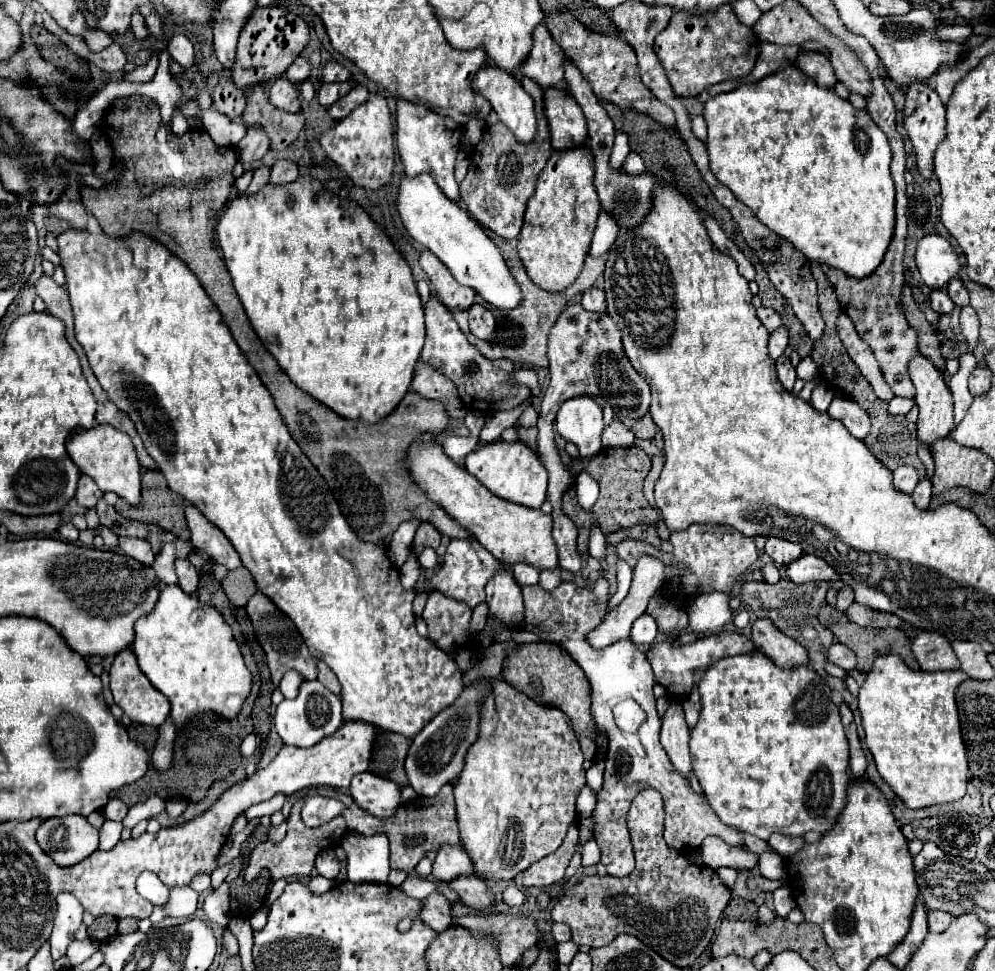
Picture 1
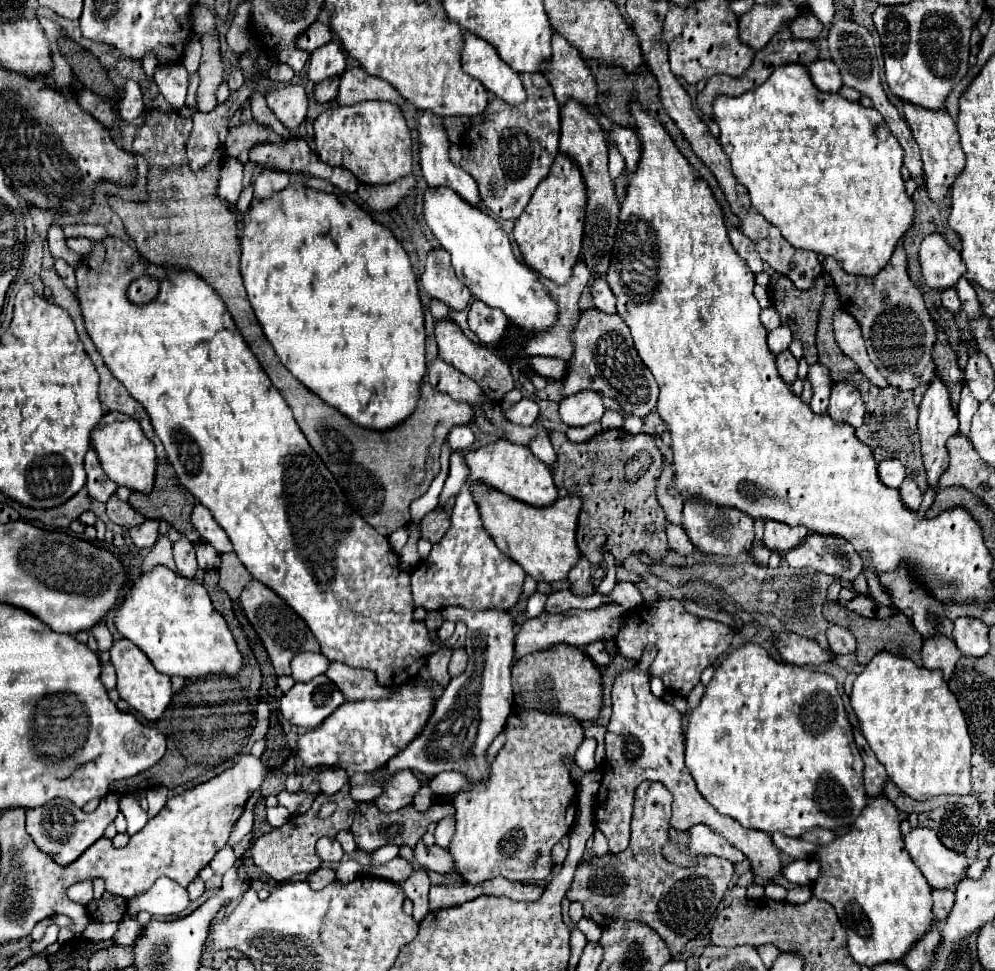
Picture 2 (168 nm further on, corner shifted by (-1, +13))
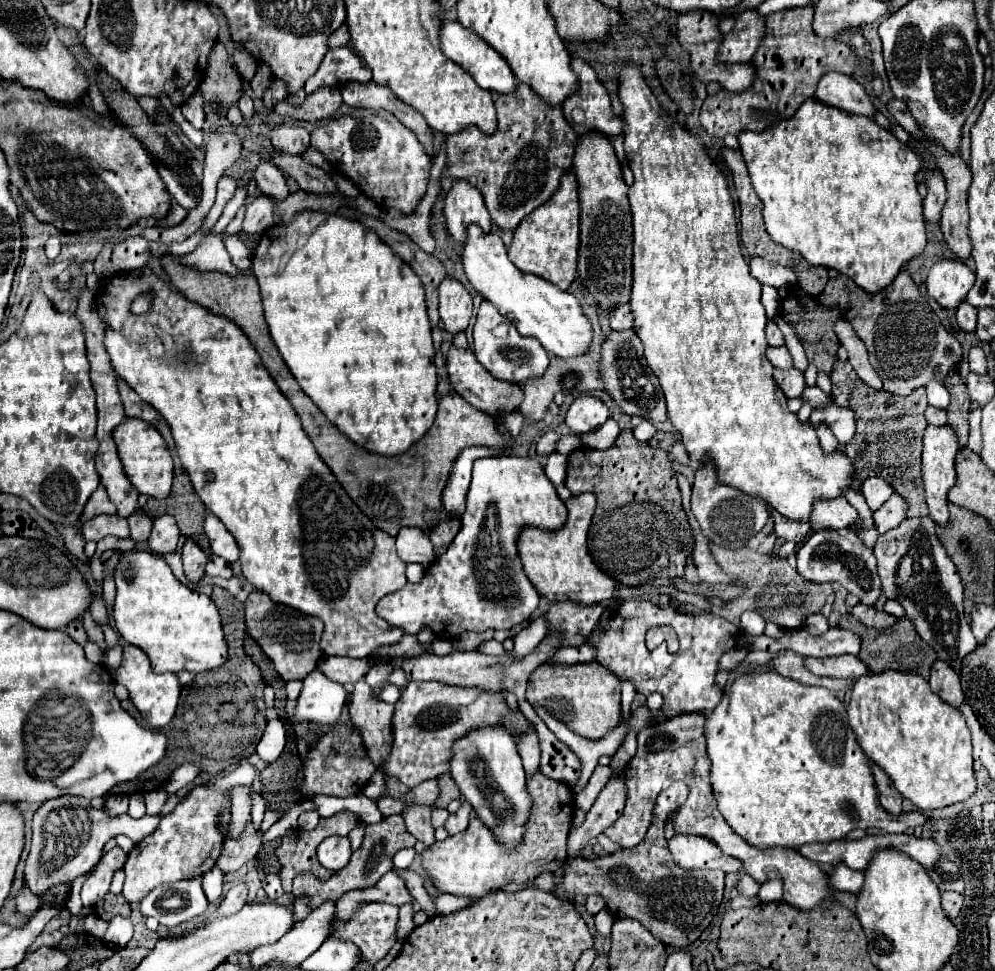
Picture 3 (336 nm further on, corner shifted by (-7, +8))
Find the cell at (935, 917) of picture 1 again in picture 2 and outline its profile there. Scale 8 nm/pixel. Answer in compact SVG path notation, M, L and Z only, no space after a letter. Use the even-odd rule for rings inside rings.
M938 888L932 892L934 898L934 916L936 920L946 920L946 916L950 914L952 906L954 906L954 890L950 888Z

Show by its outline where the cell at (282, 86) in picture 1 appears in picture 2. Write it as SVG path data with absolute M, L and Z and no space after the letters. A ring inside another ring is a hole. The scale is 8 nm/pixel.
M286 84L280 90L270 90L266 102L276 118L290 130L296 130L302 124L308 108L304 88L294 84Z

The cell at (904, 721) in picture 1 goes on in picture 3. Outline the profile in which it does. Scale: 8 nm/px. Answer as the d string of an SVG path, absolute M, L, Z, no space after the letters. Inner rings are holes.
M882 671L856 679L848 719L864 753L892 779L898 793L918 809L942 809L976 791L972 741L964 715L940 701L918 673Z

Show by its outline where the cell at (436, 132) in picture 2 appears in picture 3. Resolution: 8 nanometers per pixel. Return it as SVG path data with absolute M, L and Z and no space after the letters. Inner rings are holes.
M452 181L452 187L444 197L444 217L448 233L460 243L464 241L464 233L470 223L480 225L484 233L492 229L492 219L482 193L466 181Z

